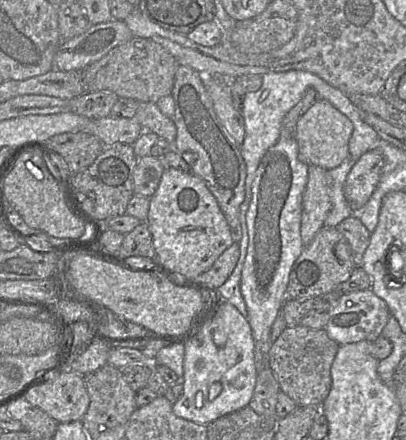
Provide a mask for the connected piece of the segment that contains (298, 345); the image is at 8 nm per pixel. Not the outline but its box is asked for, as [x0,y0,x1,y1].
[268,325,339,406]

